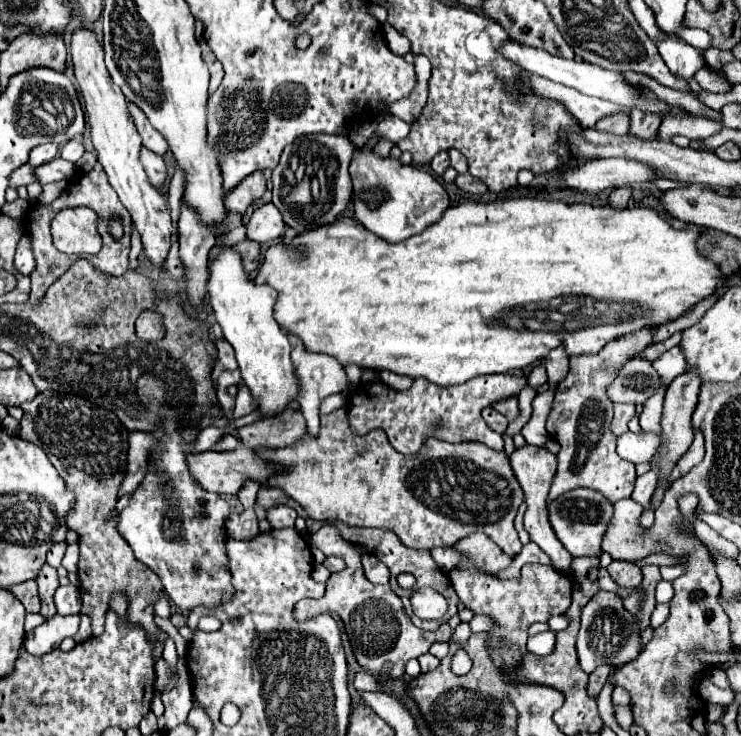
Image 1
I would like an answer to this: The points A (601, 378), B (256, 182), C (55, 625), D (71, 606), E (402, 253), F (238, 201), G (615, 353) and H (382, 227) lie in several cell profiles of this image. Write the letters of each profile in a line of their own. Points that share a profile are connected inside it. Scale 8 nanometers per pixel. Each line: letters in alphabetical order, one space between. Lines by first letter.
A G
B F
C
D
E
H

